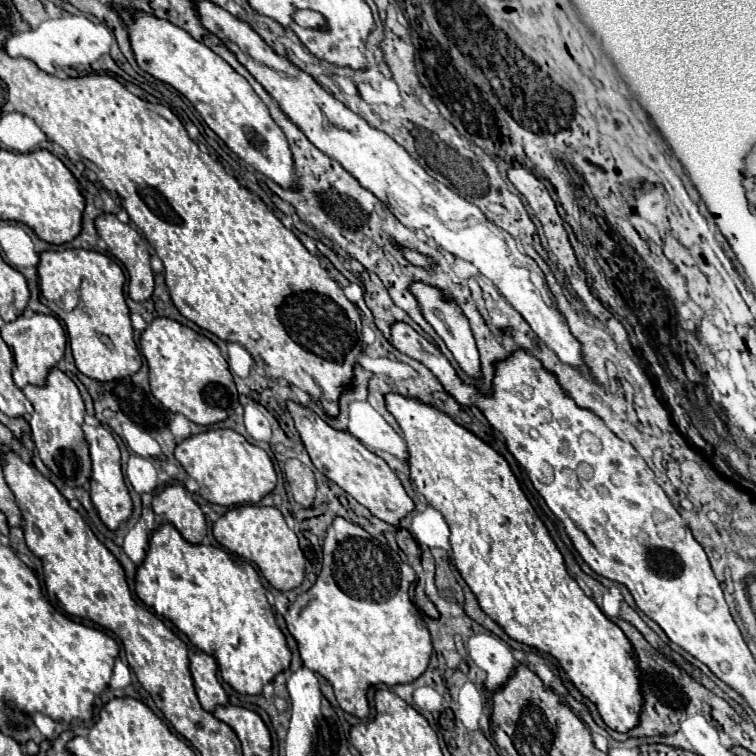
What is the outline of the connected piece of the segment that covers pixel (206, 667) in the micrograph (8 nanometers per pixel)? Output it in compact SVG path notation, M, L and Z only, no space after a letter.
M204 652L192 654L190 656L190 672L192 672L196 694L198 694L204 710L212 712L216 706L228 704L228 696L216 678L218 664L216 664L214 656L204 654Z

